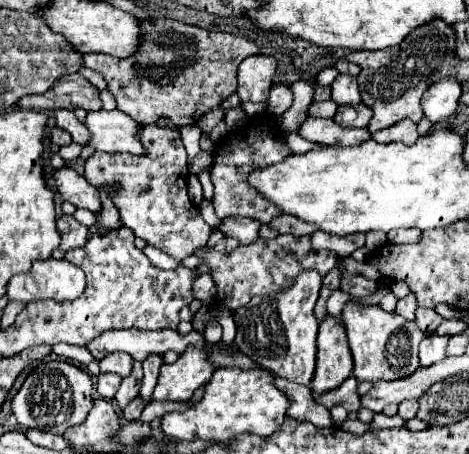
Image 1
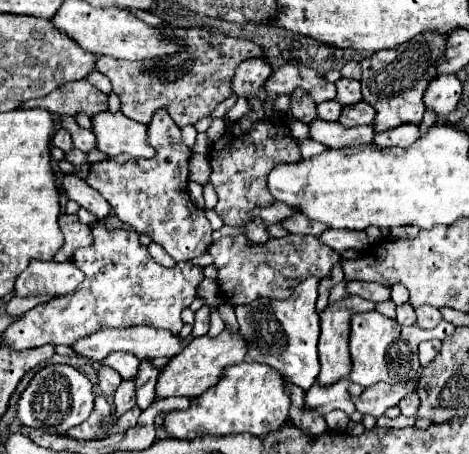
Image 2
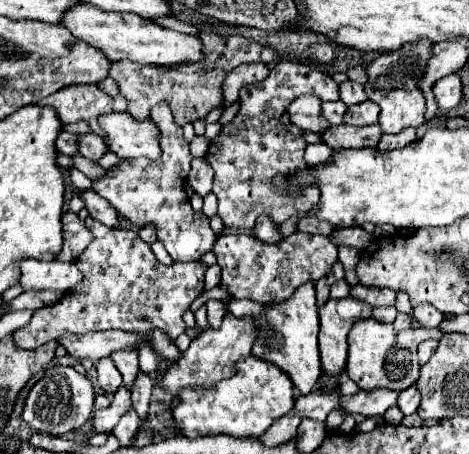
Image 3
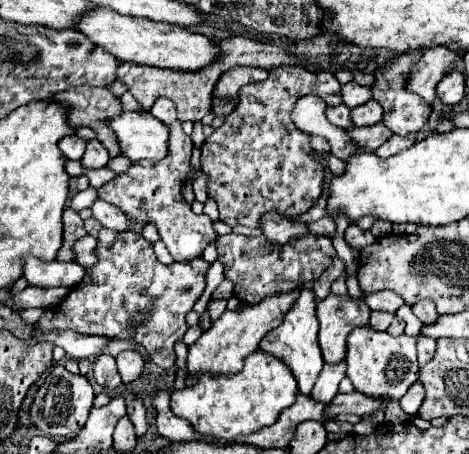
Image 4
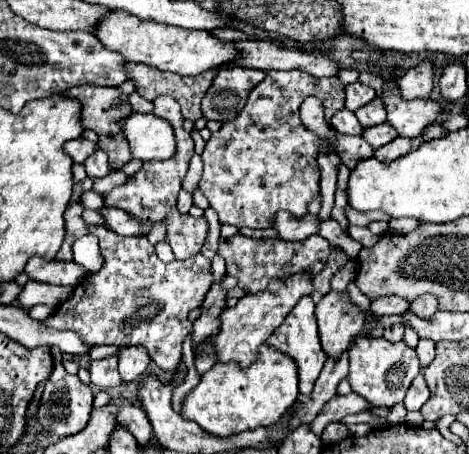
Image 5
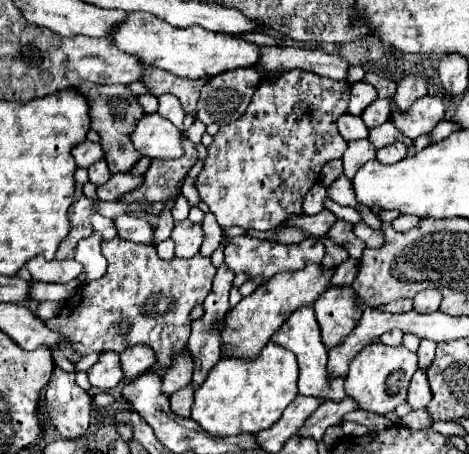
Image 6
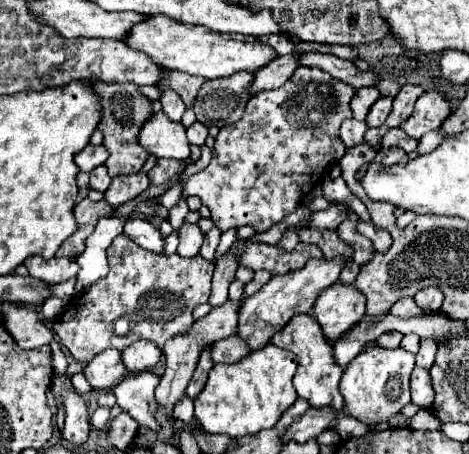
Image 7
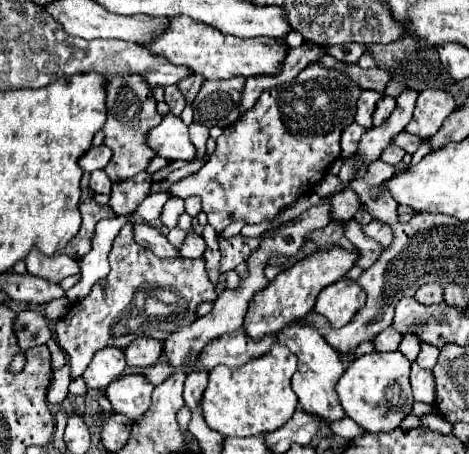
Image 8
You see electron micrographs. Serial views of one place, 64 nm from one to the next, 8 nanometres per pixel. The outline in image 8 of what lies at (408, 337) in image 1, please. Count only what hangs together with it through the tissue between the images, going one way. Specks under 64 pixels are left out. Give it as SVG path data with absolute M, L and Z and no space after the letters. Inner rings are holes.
M370 352L356 358L342 380L336 384L340 404L348 418L358 422L366 432L392 432L412 412L412 390L408 382L410 362L396 352Z

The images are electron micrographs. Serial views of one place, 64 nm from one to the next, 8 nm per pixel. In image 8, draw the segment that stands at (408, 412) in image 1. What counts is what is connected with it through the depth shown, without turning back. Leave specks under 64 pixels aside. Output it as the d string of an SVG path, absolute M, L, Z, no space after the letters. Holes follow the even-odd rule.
M416 362L412 364L412 374L410 374L410 384L412 384L412 392L414 392L414 400L416 402L426 402L432 404L436 398L436 390L434 390L434 374L430 370L420 368Z

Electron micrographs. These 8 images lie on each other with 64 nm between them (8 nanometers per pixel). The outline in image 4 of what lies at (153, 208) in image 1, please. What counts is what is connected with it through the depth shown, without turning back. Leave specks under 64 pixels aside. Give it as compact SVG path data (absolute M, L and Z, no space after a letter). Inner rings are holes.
M158 98L154 102L154 106L150 108L150 114L156 116L158 120L162 120L164 124L168 124L168 128L170 128L168 156L160 162L152 162L152 160L134 162L128 172L116 176L116 180L112 180L112 184L100 188L98 196L102 200L106 200L108 204L118 206L128 218L132 218L140 224L152 222L158 228L160 238L164 240L164 244L170 250L170 254L174 256L174 260L188 262L196 256L202 256L202 250L216 238L216 232L212 228L212 220L206 214L194 214L190 210L190 206L182 202L180 188L186 182L186 174L190 170L192 140L190 140L190 136L184 134L184 130L180 126L180 120L176 116L176 104L168 98Z

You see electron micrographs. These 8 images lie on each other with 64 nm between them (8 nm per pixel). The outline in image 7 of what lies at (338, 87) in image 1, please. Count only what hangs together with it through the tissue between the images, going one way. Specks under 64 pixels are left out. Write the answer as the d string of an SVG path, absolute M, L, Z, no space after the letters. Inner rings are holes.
M360 88L352 100L352 112L356 120L366 120L368 110L372 108L372 104L380 98L378 88Z

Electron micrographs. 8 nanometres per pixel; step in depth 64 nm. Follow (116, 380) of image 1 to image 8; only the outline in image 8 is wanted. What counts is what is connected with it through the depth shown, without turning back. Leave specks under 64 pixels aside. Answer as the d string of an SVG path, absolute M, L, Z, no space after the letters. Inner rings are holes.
M110 346L110 348L102 348L95 354L88 368L84 370L82 378L88 388L102 390L106 384L122 376L124 370L126 370L126 360L122 350Z

